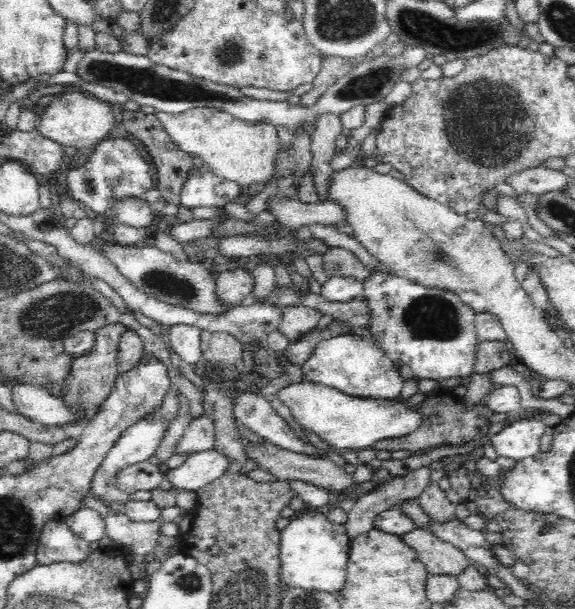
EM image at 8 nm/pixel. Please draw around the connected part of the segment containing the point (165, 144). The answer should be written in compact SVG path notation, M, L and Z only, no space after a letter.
M123 110L122 125L127 132L128 138L132 141L136 139L141 141L155 163L155 169L157 169L157 190L161 192L161 197L164 201L174 207L180 206L180 196L183 190L185 181L189 177L189 173L194 168L193 158L185 152L181 152L173 144L173 140L169 138L167 131L163 128L161 122L156 117L156 114L145 114L141 111Z

